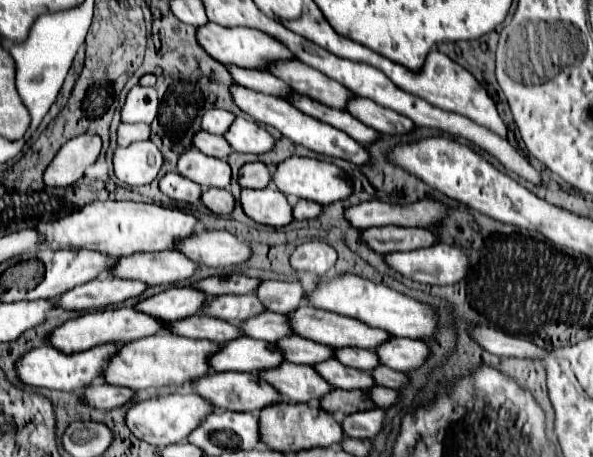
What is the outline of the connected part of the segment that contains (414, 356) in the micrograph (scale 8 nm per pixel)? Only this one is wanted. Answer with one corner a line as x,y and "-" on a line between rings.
392,336
386,342
382,342
374,352
376,352
380,364
384,364
392,370
406,372
406,370
420,366
426,360
428,346
422,340

